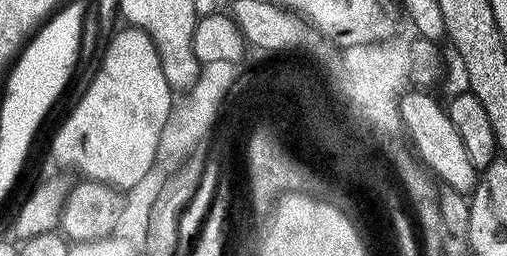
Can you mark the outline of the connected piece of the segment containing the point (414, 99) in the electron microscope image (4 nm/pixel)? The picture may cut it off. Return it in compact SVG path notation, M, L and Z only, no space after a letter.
M428 92L412 93L416 94L407 93L401 99L401 115L405 133L417 157L439 183L454 188L460 194L469 195L478 185L480 172L472 160L468 160L468 148L464 148L464 140L460 132L456 132L456 124L452 124L442 102L440 104L432 95L424 94Z

